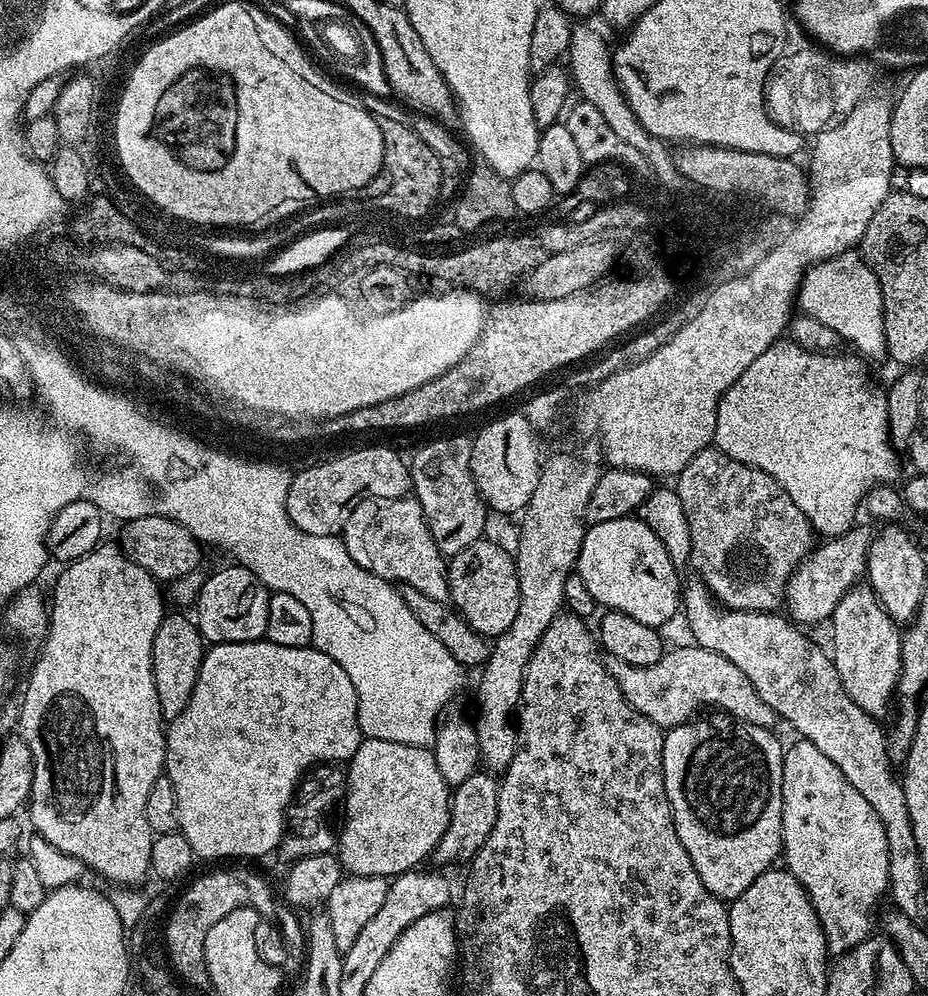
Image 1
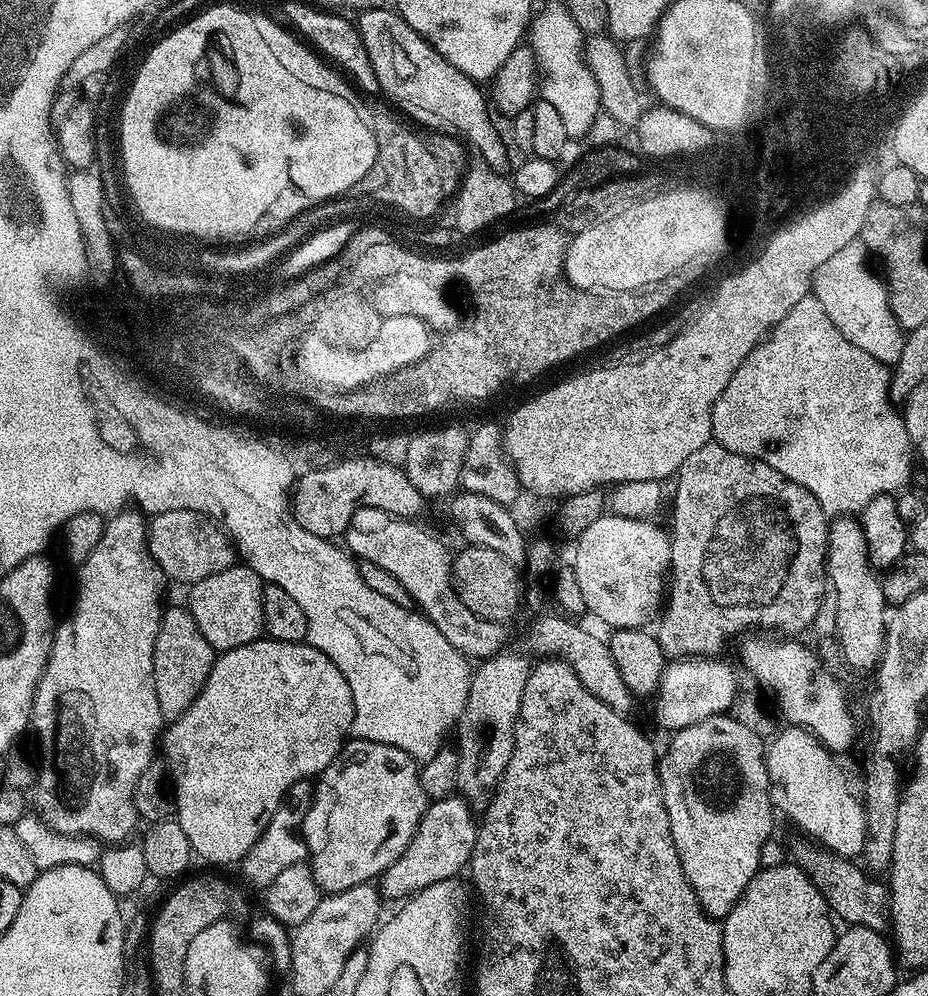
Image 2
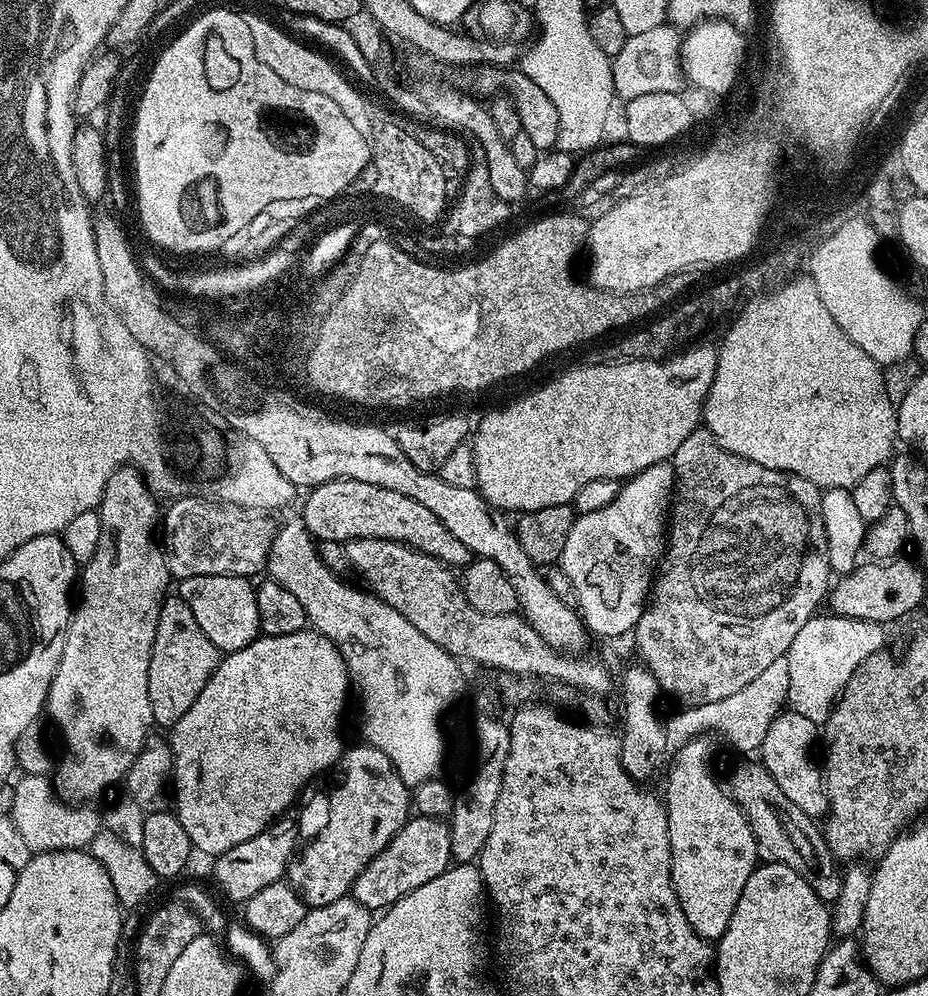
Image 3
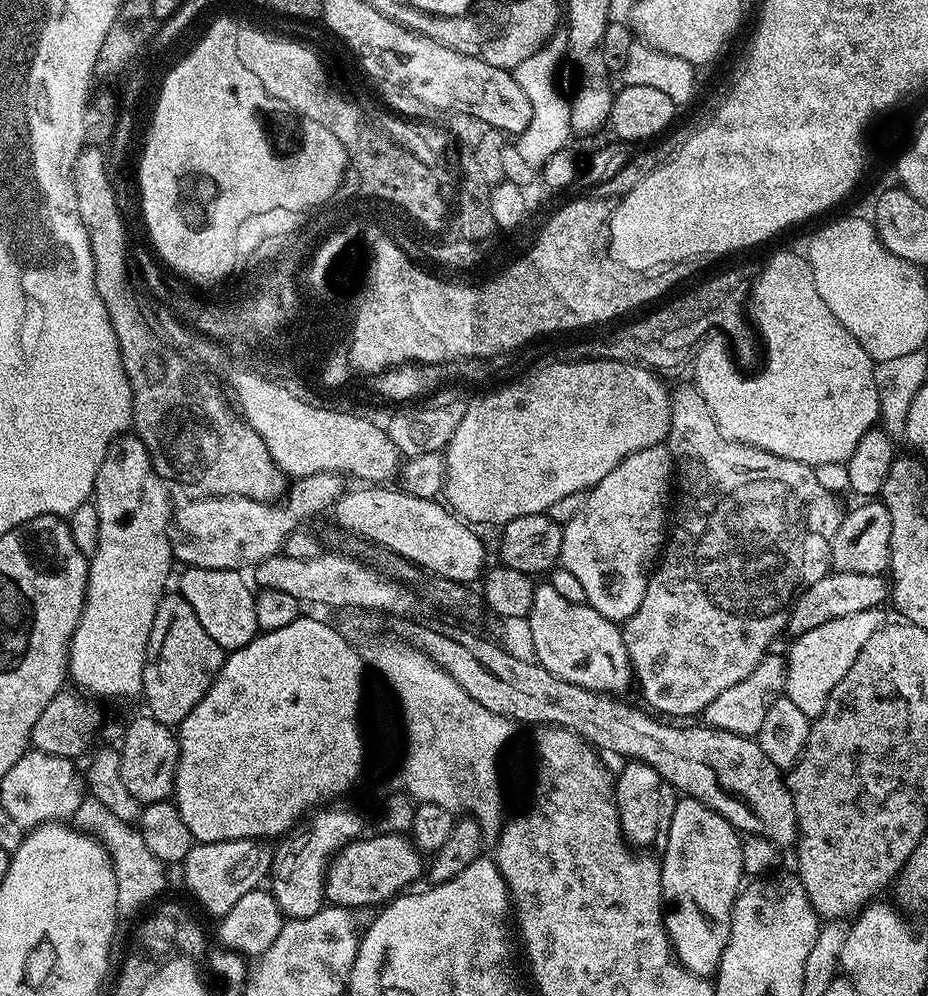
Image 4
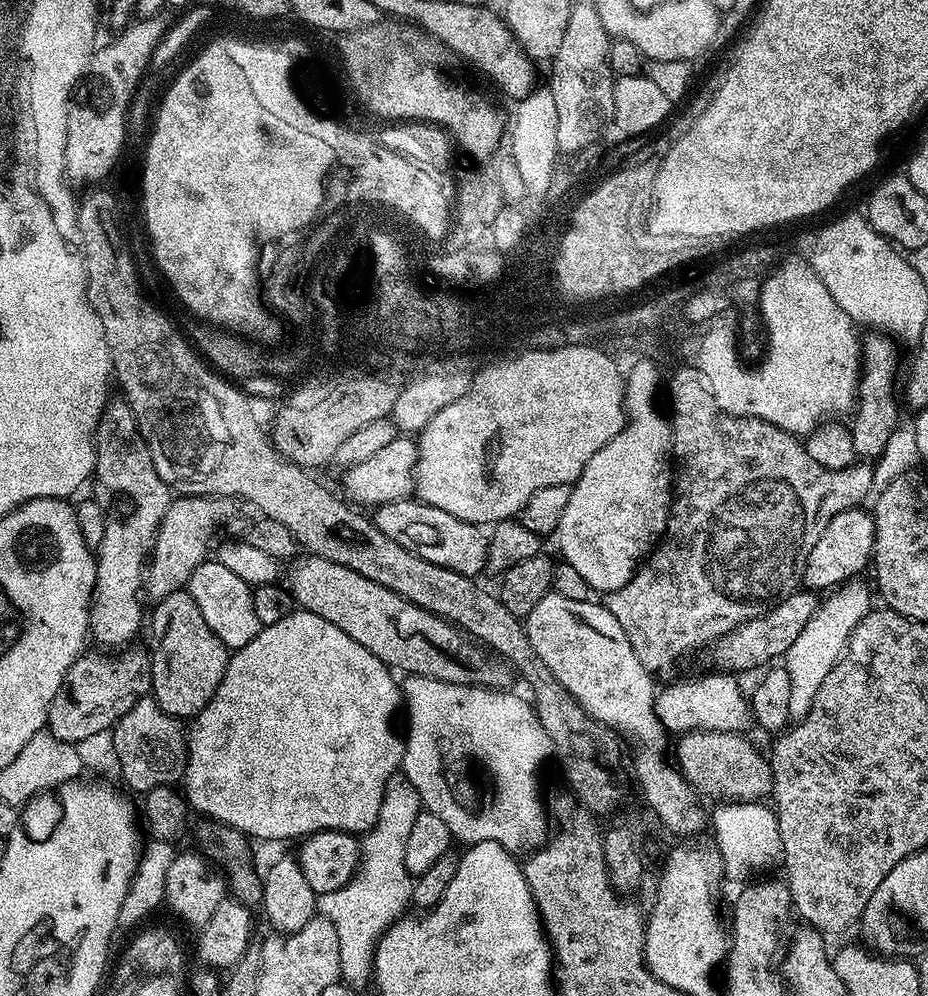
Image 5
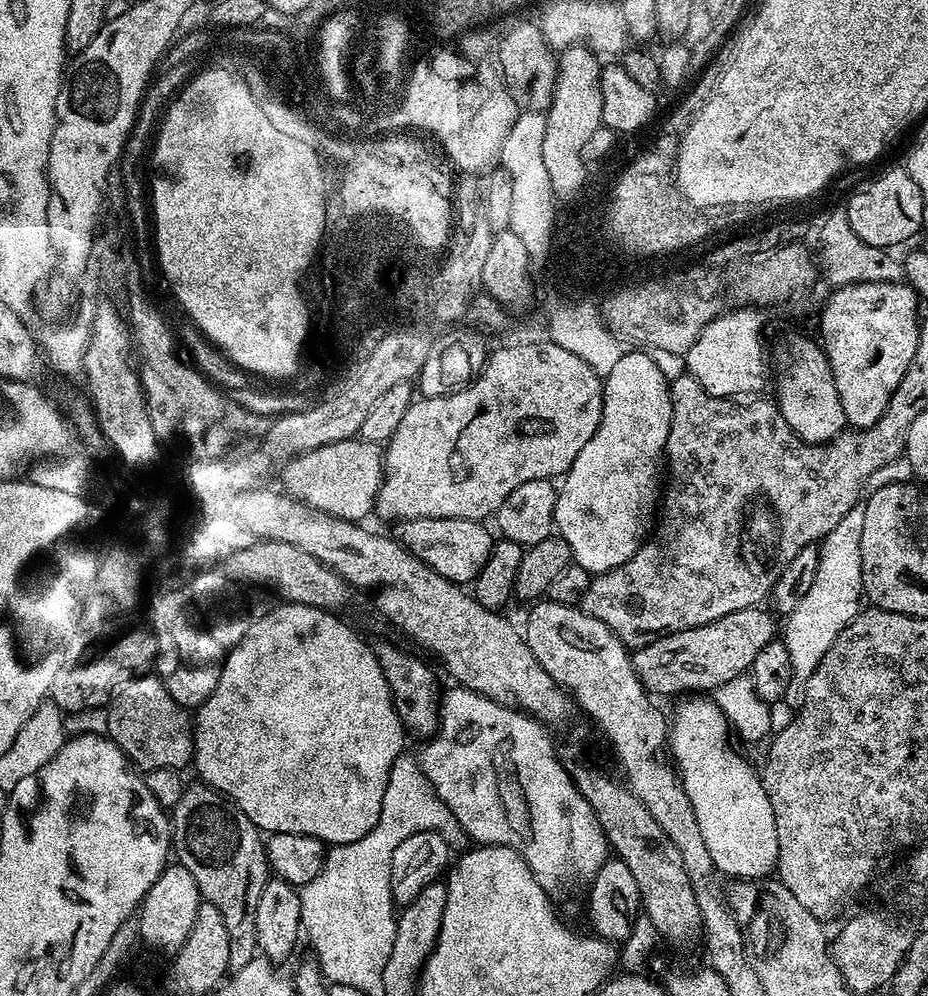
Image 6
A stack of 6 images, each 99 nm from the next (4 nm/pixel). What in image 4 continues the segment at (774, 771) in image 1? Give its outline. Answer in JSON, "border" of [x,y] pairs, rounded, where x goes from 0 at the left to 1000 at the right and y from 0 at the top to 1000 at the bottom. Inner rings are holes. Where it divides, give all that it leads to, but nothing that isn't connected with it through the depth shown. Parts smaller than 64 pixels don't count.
{"border":[[[742,798],[733,801],[724,820],[722,819],[723,815],[718,823],[720,844],[716,847],[716,859],[713,858],[711,863],[713,898],[718,909],[716,929],[720,935],[720,943],[724,945],[728,963],[748,978],[767,982],[770,981],[778,958],[782,954],[782,946],[787,942],[789,915],[804,880],[800,865],[802,843],[791,828],[782,825],[782,821],[778,821],[778,817],[765,813],[760,807]]]}

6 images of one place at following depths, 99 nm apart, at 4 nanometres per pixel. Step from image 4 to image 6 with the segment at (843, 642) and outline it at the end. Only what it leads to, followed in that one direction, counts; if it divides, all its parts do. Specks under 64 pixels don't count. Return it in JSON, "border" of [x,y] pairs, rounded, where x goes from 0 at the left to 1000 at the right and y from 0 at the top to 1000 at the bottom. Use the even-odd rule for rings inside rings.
{"border":[[[930,509],[918,510],[916,516],[912,516],[912,520],[907,520],[907,524],[903,524],[903,528],[899,528],[899,532],[894,532],[894,536],[883,543],[884,563],[879,569],[877,584],[873,584],[873,592],[869,592],[864,604],[860,604],[858,611],[848,615],[849,628],[846,631],[844,628],[843,642],[847,653],[851,653],[855,688],[864,689],[871,684],[873,677],[877,677],[881,665],[886,665],[890,653],[894,653],[894,649],[899,649],[903,637],[922,619],[922,615],[928,613],[929,606],[926,606],[926,602],[929,602],[931,598],[931,585],[929,584],[930,519]]]}

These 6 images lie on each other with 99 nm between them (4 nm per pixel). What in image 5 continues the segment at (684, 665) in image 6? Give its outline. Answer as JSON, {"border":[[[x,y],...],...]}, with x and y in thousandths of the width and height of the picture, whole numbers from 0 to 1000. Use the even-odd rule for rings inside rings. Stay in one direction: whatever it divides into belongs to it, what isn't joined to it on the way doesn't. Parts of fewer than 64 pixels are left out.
{"border":[[[859,592],[847,599],[842,606],[835,606],[829,614],[822,614],[815,620],[808,620],[802,627],[797,627],[789,635],[777,639],[766,648],[767,663],[773,667],[773,672],[781,676],[798,677],[797,675],[810,675],[831,668],[844,660],[856,649],[860,637],[869,631],[869,624],[879,615],[881,609],[880,595],[875,592]]]}

